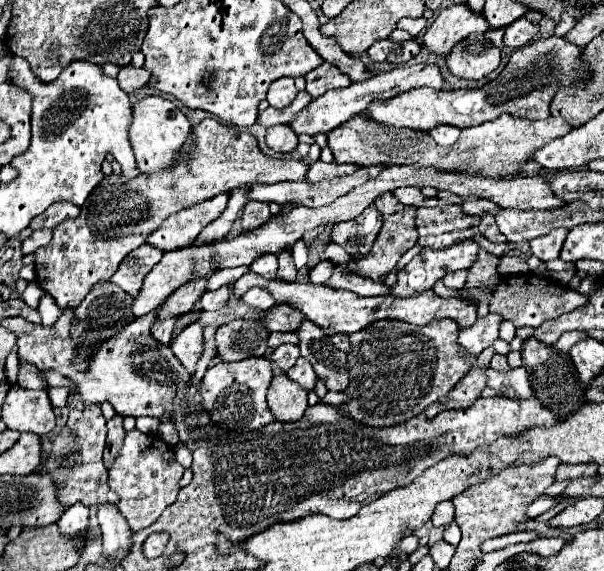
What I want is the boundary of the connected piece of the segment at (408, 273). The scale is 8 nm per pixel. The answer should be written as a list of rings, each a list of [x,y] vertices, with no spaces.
[[[459,241],[451,249],[421,249],[399,273],[397,285],[391,287],[395,297],[409,297],[423,293],[433,283],[457,269],[469,269],[475,261],[479,245],[475,241]]]

